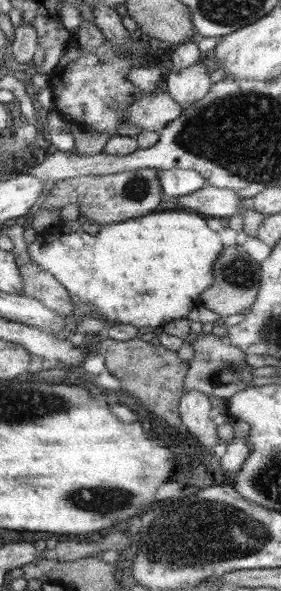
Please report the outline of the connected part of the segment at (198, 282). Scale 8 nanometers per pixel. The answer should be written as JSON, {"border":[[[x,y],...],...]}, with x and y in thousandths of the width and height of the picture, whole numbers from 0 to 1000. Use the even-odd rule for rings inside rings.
{"border":[[[552,357],[509,367],[456,371],[431,377],[399,377],[395,381],[370,381],[342,398],[317,398],[288,386],[256,389],[242,387],[235,381],[210,379],[171,391],[132,396],[128,406],[110,411],[110,440],[125,447],[153,452],[160,459],[178,460],[217,481],[224,481],[253,497],[253,504],[267,508],[267,514],[281,516],[288,511],[324,514],[342,523],[335,535],[377,535],[384,543],[406,543],[402,548],[452,548],[480,552],[498,558],[548,558],[562,560],[577,552],[616,540],[658,540],[680,531],[680,526],[719,519],[719,496],[737,492],[758,481],[765,481],[762,453],[772,438],[794,430],[801,415],[786,408],[779,391],[758,391],[737,381],[737,367],[708,360],[665,360],[665,357]]]}

